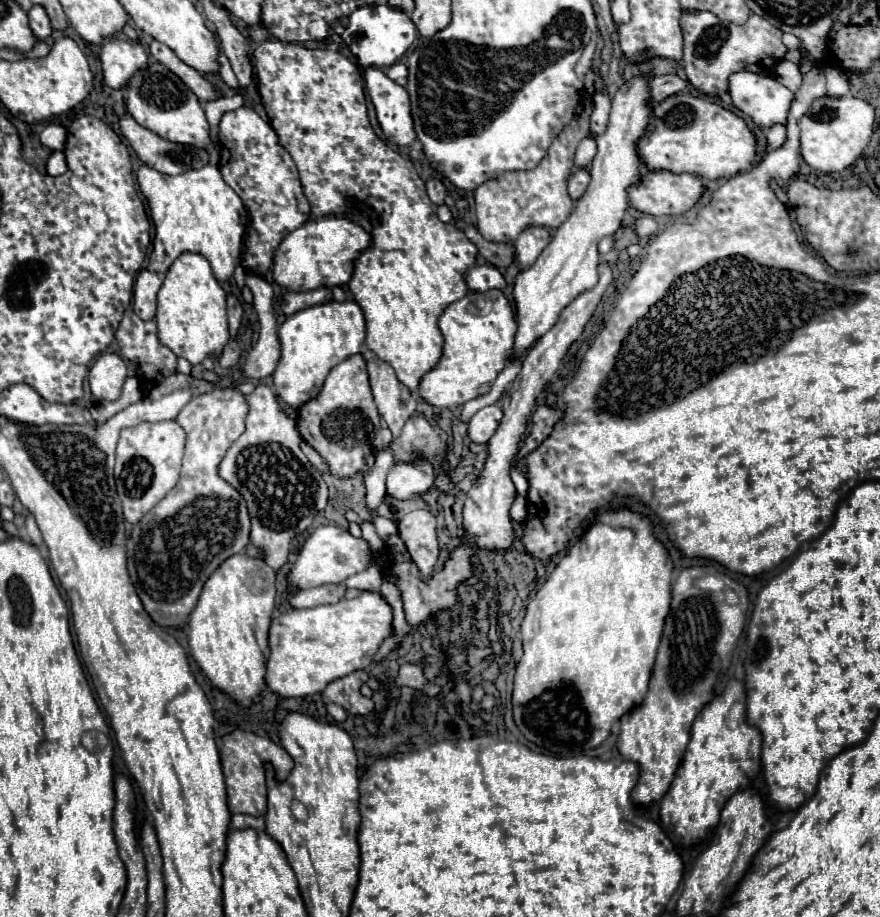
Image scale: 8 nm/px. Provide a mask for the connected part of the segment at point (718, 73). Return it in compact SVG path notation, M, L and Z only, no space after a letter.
M684 12L682 20L680 20L680 28L684 34L684 70L686 70L686 76L694 88L698 88L700 92L704 92L708 96L720 96L722 92L726 92L728 90L728 76L732 72L740 72L744 68L752 68L752 72L756 72L756 74L770 76L774 70L774 64L780 62L784 58L784 52L786 52L786 46L780 40L782 32L776 26L772 26L766 18L760 18L758 14L750 14L750 18L742 26L736 26L732 22L716 18L712 12L696 12L696 14Z

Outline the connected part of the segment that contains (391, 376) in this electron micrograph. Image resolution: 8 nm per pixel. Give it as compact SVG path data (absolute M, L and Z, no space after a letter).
M368 348L362 350L362 356L368 366L370 386L378 412L384 418L386 426L392 430L392 434L398 436L406 420L416 412L416 398L408 392L404 384L398 382L394 368L390 364L380 360Z

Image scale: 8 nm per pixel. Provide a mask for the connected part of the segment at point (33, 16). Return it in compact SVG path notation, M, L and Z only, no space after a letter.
M32 6L28 10L28 18L30 18L30 28L36 34L36 38L46 40L52 34L52 26L50 26L50 18L44 10L44 6Z

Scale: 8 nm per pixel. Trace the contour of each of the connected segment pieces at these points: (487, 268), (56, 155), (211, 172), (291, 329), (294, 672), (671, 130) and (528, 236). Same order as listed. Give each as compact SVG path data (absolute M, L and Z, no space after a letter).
M492 264L472 266L472 270L466 272L466 284L476 292L486 292L486 290L492 290L492 288L500 288L500 290L506 288L504 276Z
M52 152L48 164L46 164L46 170L50 176L60 176L68 170L68 164L66 164L66 158L64 158L64 152Z
M208 164L200 170L166 176L150 166L140 166L136 176L139 191L150 206L151 221L155 227L148 270L164 278L170 264L182 252L198 252L210 262L218 282L228 280L234 274L234 266L240 256L246 210L240 196L224 182L224 178L220 178L220 170Z
M332 300L288 316L278 330L278 336L282 344L282 356L272 374L274 388L276 394L280 394L280 398L296 414L304 402L316 398L326 376L336 364L344 362L348 356L354 356L362 350L366 338L366 322L362 308L354 300Z
M362 592L354 600L340 600L308 610L290 610L276 616L270 626L268 688L284 698L298 698L322 692L332 680L364 670L380 644L392 634L392 620L392 606L380 592Z
M674 94L668 96L664 102L654 104L652 114L654 120L648 128L646 138L640 142L640 158L646 162L650 170L670 170L676 174L690 172L690 174L698 174L704 180L718 180L748 170L756 158L756 136L748 128L748 124L738 114L722 108L712 100L694 94Z
M528 226L516 240L516 260L522 270L528 270L550 242L550 232L544 226Z

